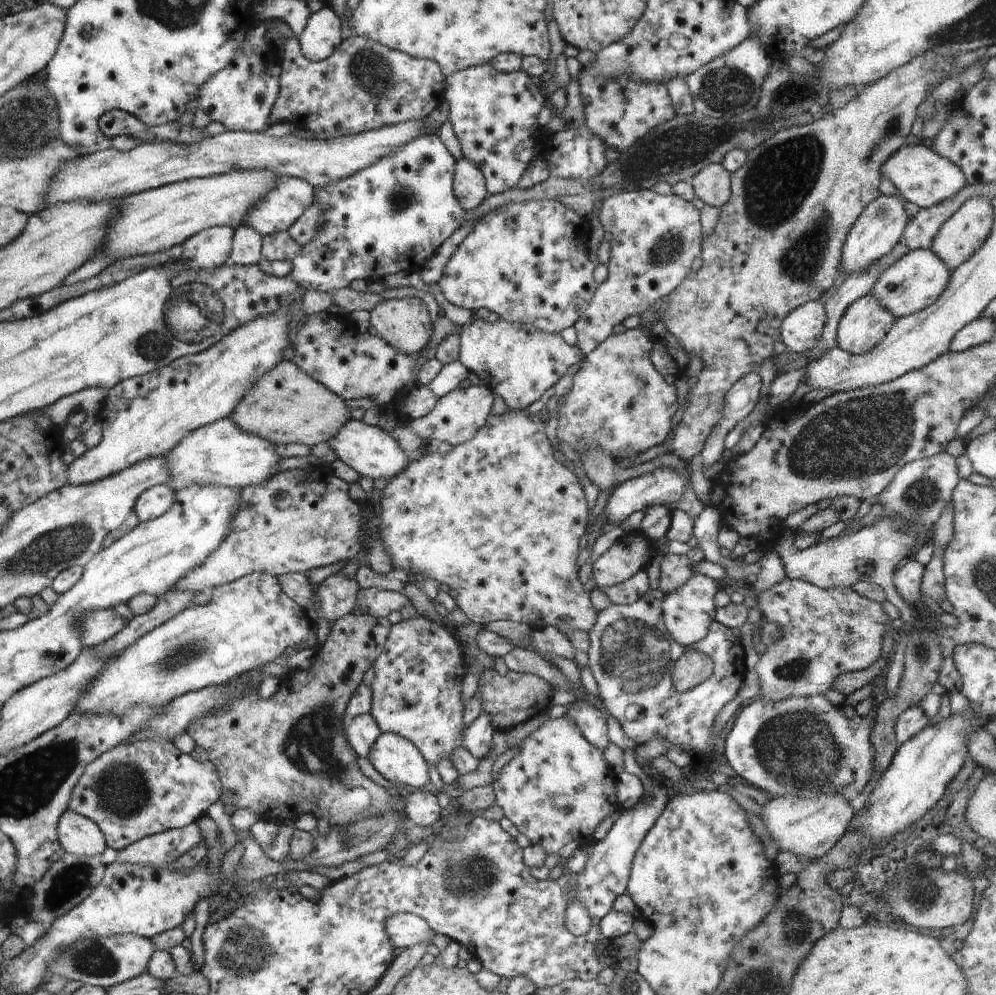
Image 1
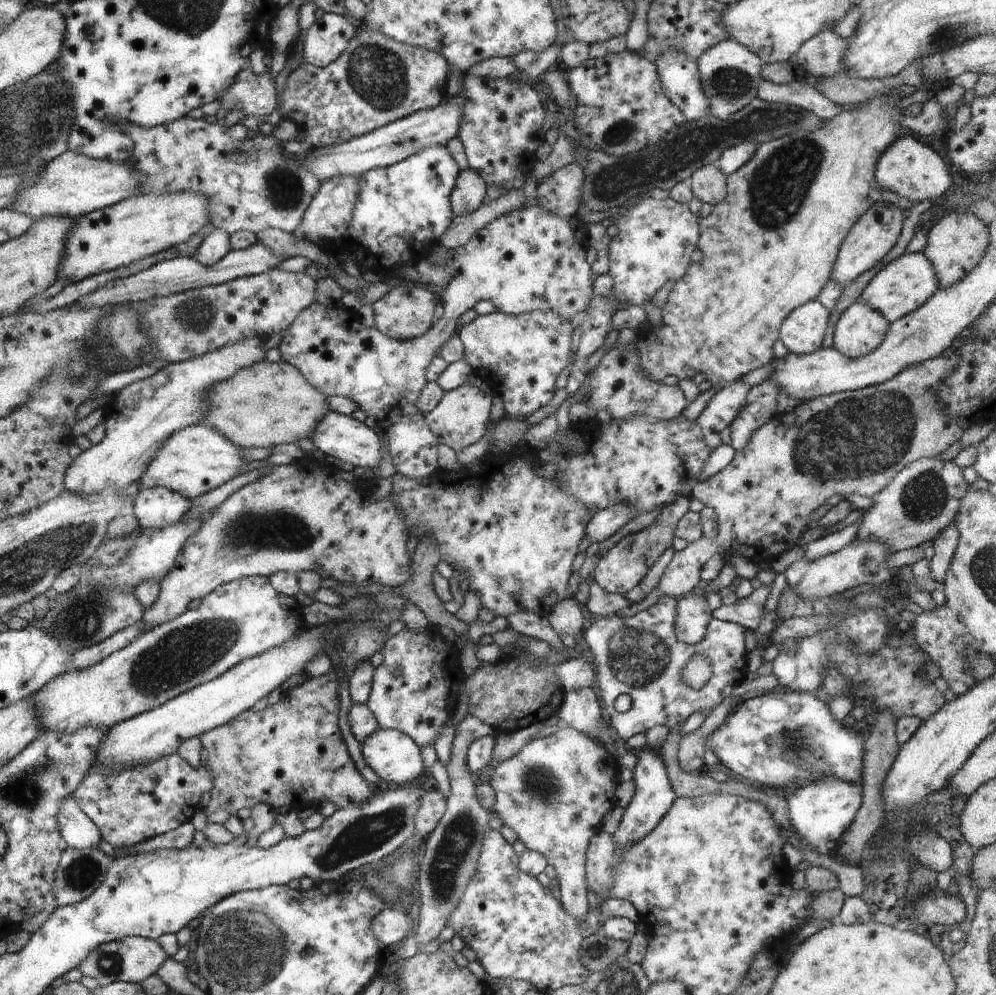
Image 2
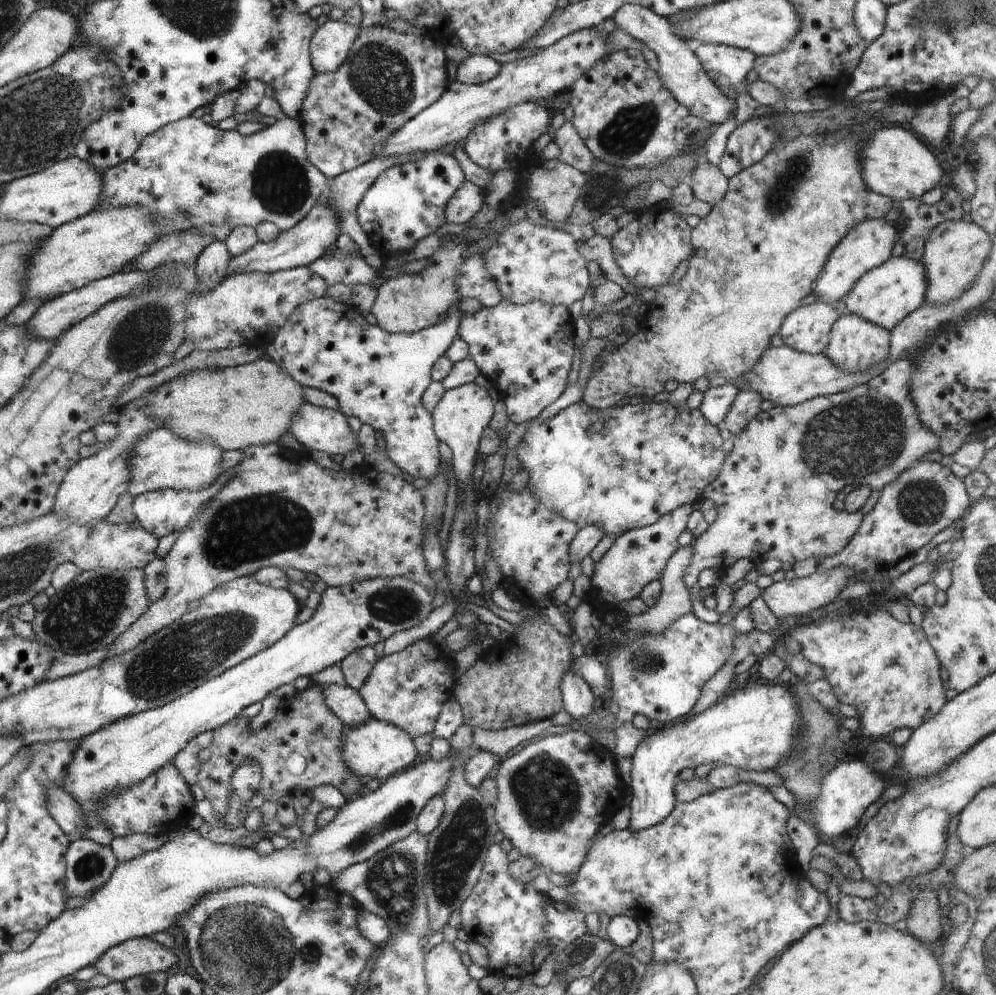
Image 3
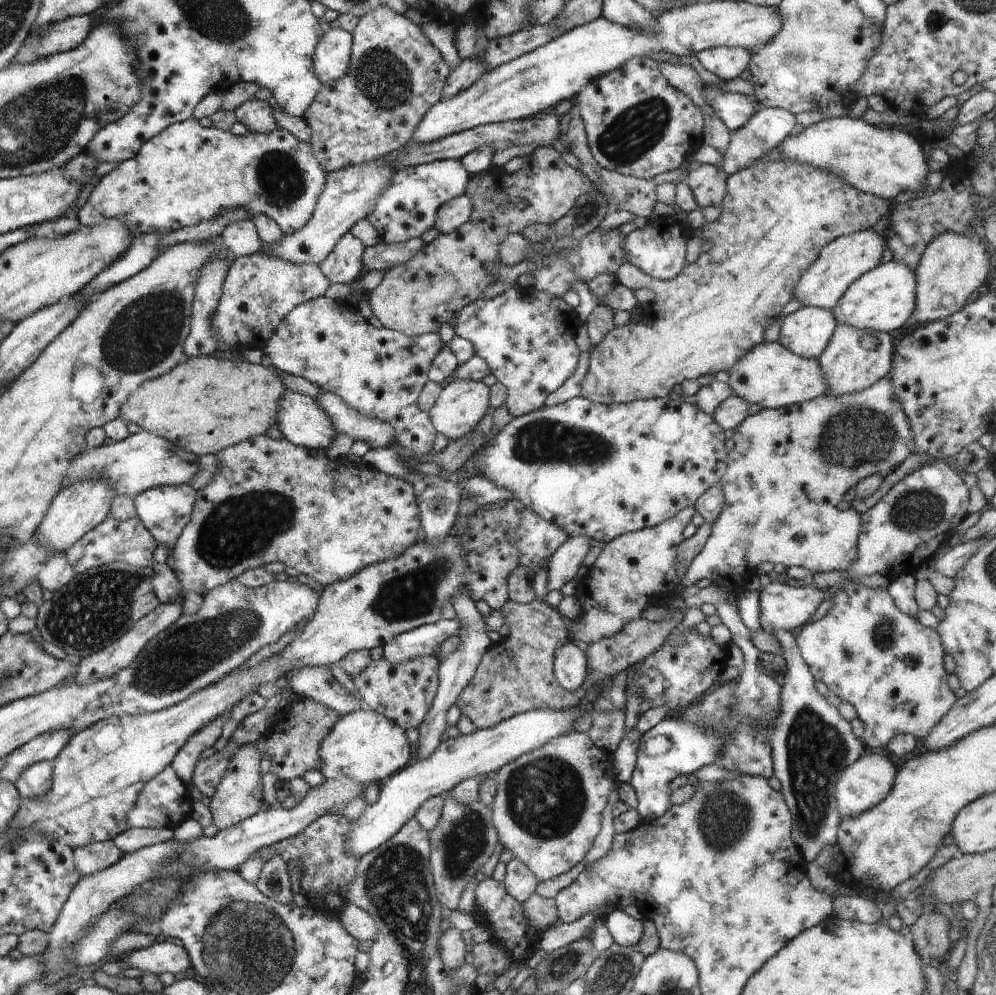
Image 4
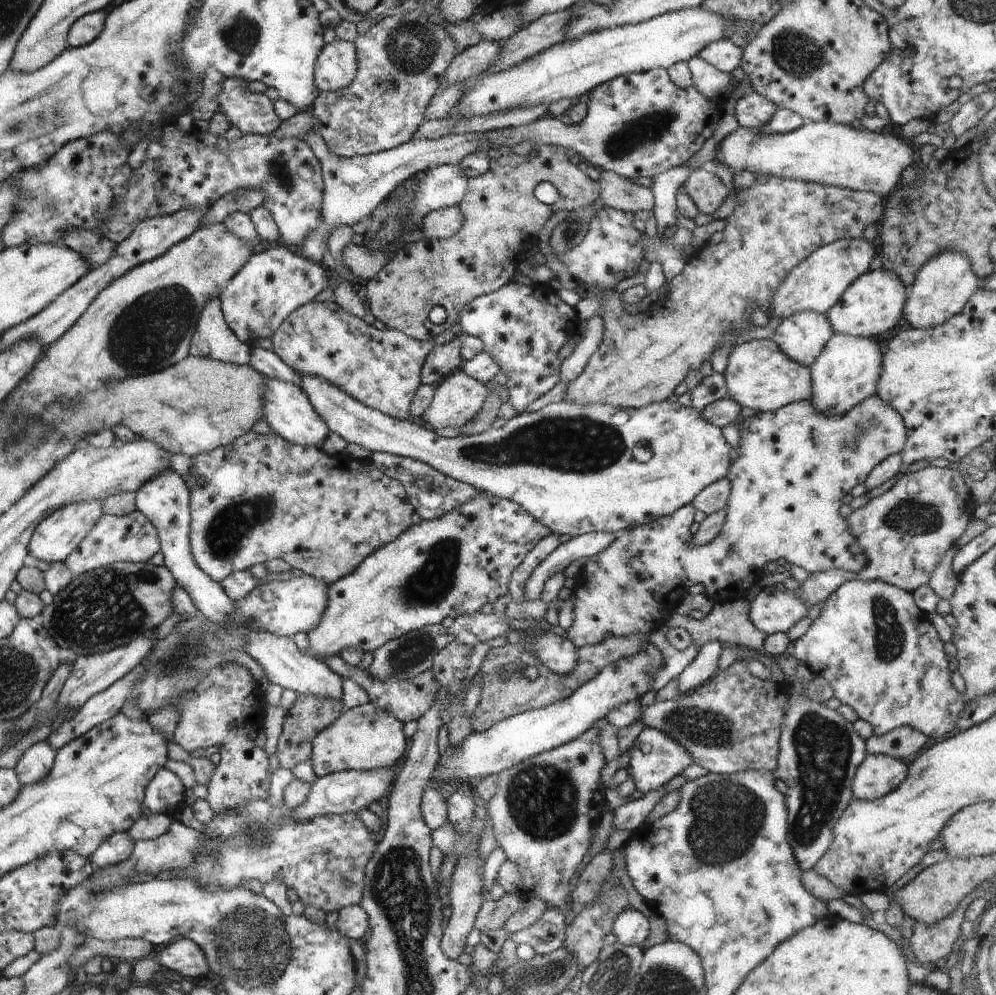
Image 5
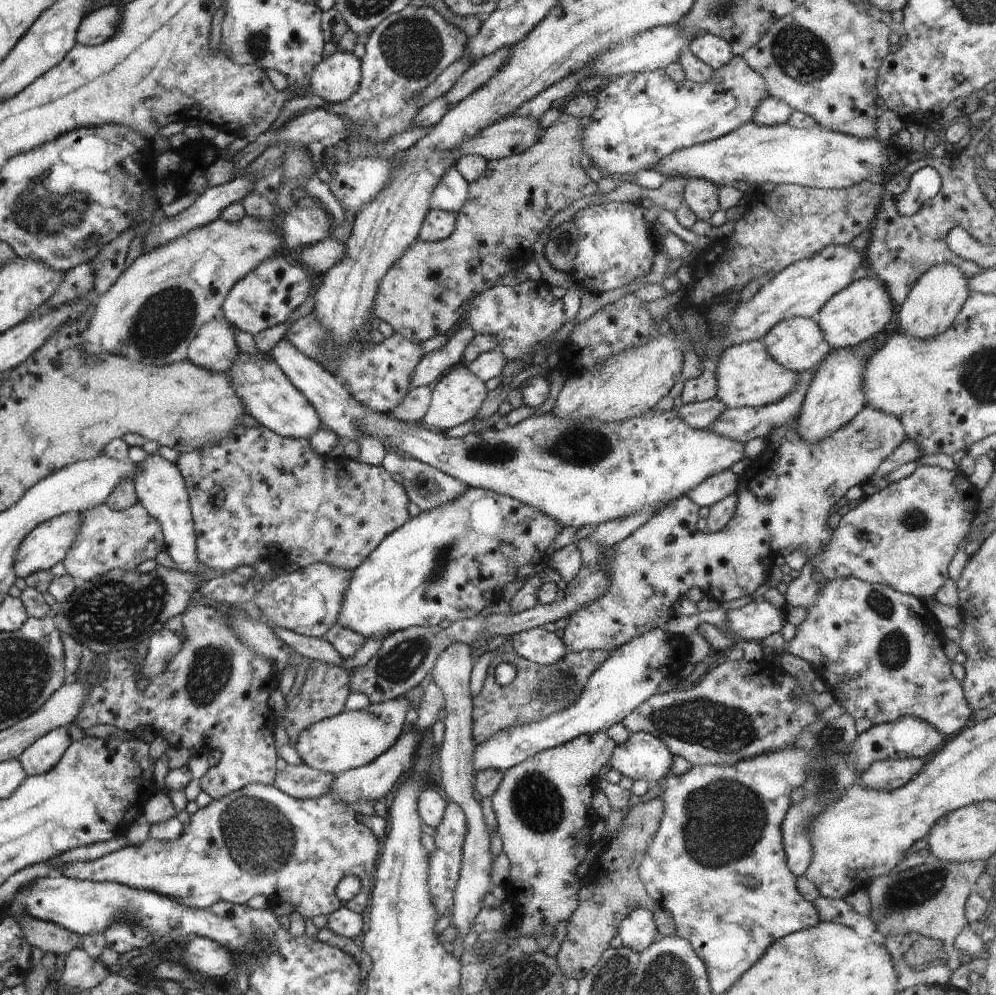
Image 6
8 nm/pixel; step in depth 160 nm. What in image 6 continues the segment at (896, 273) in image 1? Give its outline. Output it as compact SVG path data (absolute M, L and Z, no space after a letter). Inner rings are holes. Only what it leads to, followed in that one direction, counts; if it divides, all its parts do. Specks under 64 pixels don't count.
M871 274L853 280L846 288L839 290L818 311L814 320L818 323L831 351L834 352L857 347L860 343L871 339L874 334L882 332L886 324L892 320L893 305L885 284Z

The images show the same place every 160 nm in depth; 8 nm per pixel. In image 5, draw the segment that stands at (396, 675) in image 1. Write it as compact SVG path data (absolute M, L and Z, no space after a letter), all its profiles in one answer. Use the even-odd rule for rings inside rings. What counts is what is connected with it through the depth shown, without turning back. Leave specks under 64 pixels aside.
M350 667L347 677L355 681L358 686L364 687L368 693L370 702L392 713L403 723L418 720L436 701L436 692L439 692L439 682L434 678L432 669L425 670L408 680L389 678L385 681L373 679L368 670L360 670L359 667Z

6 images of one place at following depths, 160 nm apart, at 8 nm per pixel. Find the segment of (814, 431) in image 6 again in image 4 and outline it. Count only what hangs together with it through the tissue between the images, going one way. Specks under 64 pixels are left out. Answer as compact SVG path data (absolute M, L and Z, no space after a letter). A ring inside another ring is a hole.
M838 323L828 347L817 359L827 381L827 394L838 397L842 394L864 391L884 379L892 367L893 347L894 344L888 333L856 329Z

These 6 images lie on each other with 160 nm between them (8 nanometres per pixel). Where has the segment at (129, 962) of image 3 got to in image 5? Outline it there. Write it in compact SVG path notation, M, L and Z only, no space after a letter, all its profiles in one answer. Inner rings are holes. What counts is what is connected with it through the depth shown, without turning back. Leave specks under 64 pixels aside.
M181 939L175 943L155 949L155 961L181 975L204 976L210 972L205 952L193 940Z

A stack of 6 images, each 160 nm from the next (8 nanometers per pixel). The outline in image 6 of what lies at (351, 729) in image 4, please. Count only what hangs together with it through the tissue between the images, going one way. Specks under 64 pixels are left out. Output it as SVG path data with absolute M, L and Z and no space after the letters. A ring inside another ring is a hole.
M400 697L380 704L370 703L364 710L342 711L336 716L321 720L308 727L296 739L294 748L301 756L301 762L312 768L334 775L354 770L374 762L386 752L407 730L406 712L410 710L406 697Z

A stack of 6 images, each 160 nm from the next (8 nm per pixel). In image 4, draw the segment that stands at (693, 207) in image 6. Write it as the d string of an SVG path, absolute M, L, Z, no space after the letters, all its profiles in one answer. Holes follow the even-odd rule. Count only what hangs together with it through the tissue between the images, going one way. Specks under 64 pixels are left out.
M708 164L691 165L685 180L698 208L721 206L727 192L727 175L722 168Z

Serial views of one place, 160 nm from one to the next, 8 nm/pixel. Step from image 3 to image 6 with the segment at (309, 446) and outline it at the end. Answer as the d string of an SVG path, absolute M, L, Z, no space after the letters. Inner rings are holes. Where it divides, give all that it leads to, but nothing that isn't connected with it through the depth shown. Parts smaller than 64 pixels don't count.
M240 352L228 374L246 412L260 425L279 433L280 436L295 439L308 439L318 430L319 414L314 412L315 408L312 408L311 401L302 396L283 369L268 356Z

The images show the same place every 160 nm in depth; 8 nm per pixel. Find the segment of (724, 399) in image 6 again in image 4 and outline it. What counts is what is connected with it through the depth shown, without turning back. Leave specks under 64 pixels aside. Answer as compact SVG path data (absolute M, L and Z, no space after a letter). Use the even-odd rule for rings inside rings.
M764 341L758 344L752 351L746 352L744 357L736 362L728 371L730 382L728 385L733 391L733 395L744 398L748 404L757 404L762 409L780 409L792 407L796 404L801 404L820 396L827 394L827 381L824 374L821 372L820 364L817 359L808 359L789 352L784 346L779 343L769 343Z

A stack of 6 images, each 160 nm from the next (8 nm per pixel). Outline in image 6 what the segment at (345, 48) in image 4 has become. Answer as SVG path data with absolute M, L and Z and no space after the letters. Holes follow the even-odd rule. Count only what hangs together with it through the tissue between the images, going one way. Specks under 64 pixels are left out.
M336 50L327 59L324 58L314 70L310 80L311 94L324 98L326 103L338 104L347 101L359 87L361 81L361 61L353 55Z

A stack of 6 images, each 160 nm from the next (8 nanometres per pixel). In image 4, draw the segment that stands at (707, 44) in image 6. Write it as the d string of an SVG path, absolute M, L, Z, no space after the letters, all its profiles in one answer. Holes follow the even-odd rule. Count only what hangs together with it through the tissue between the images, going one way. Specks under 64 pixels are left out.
M716 47L698 52L702 67L724 81L740 77L748 69L750 51L739 47Z

